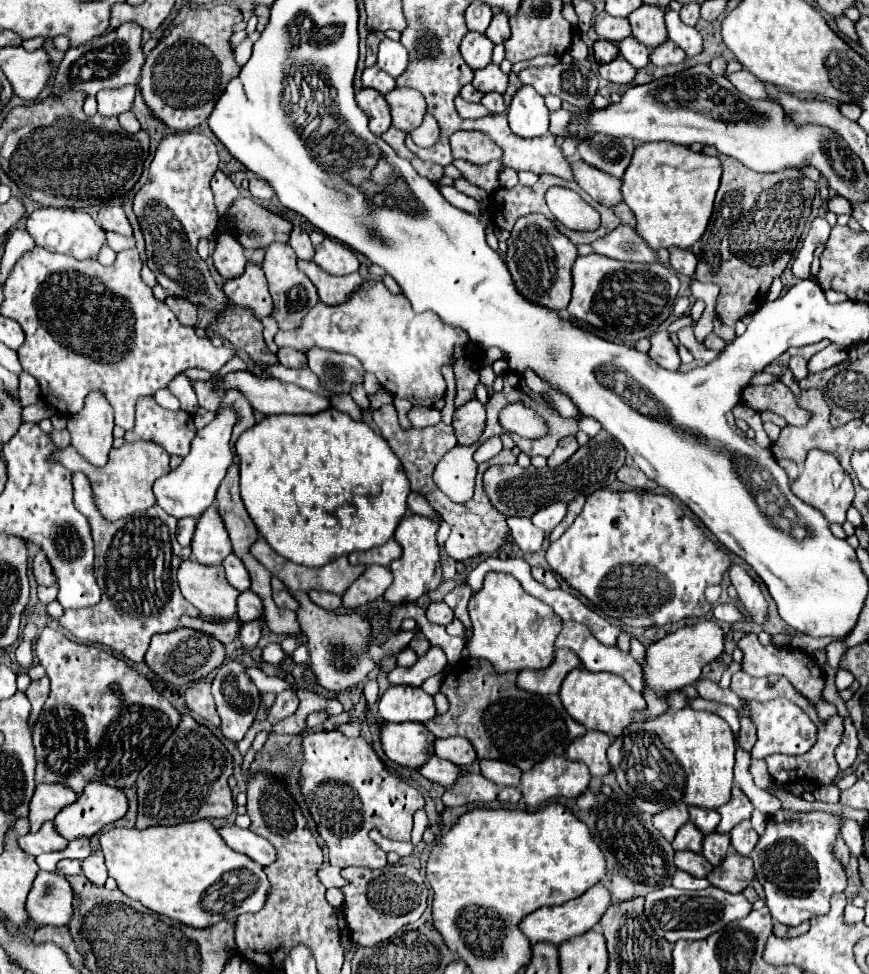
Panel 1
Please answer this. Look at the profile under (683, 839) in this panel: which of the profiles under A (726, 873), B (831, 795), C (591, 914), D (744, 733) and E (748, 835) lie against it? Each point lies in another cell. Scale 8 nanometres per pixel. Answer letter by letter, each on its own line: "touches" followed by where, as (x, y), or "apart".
A: apart
B: apart
C: apart
D: apart
E: apart

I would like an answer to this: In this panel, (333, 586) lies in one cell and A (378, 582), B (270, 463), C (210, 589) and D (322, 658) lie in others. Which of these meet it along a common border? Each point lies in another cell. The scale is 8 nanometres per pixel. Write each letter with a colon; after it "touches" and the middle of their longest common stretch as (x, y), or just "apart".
A: touches (353, 581)
B: touches (299, 563)
C: apart
D: touches (300, 591)

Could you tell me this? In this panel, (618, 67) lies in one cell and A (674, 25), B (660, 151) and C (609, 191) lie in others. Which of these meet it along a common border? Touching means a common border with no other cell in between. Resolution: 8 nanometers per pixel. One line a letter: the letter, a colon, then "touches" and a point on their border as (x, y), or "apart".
A: apart
B: apart
C: apart

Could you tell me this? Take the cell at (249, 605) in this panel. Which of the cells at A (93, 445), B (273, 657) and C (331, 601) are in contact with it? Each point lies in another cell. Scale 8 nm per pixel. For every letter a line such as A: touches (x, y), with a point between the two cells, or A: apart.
A: apart
B: apart
C: apart

